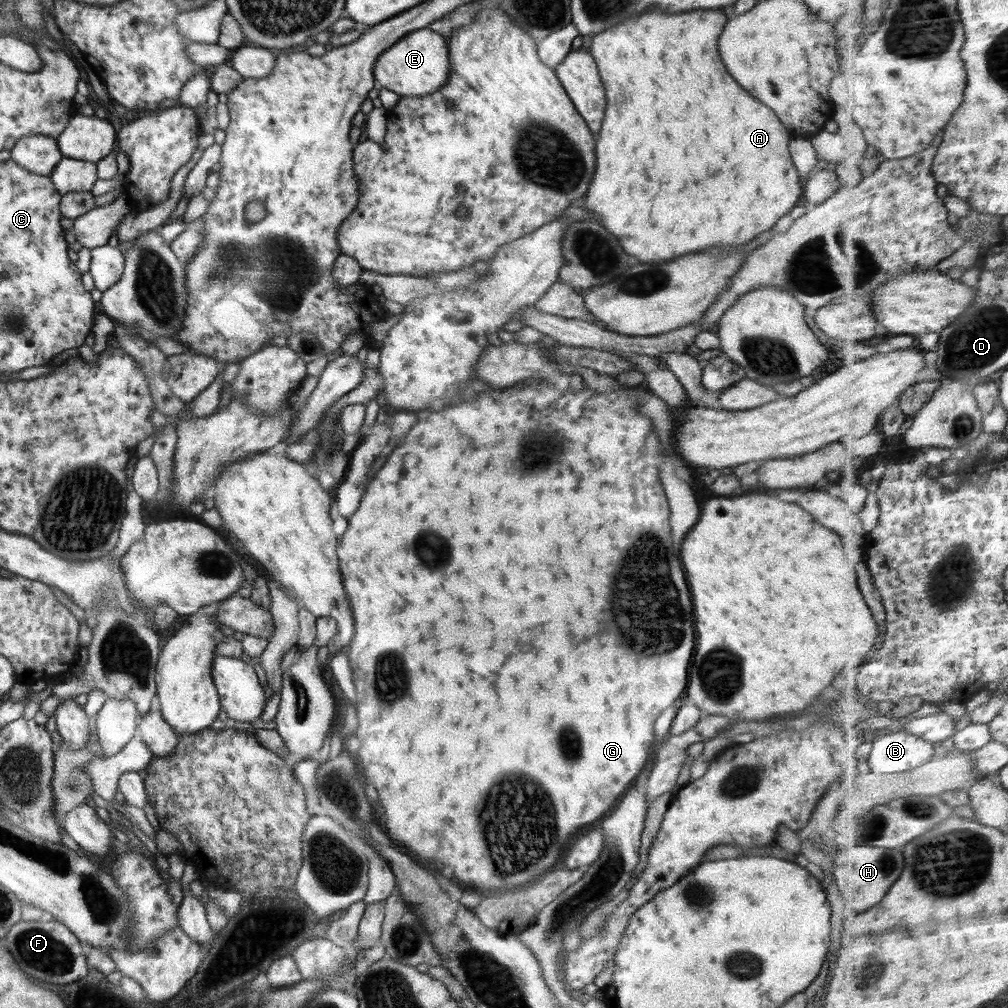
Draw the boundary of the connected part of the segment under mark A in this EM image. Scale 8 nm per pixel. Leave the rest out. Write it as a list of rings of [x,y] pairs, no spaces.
[[[650,10],[592,36],[590,54],[596,61],[608,102],[606,102],[606,116],[596,146],[596,174],[586,194],[586,208],[598,216],[598,220],[610,232],[610,236],[612,234],[616,236],[615,239],[622,245],[623,251],[638,260],[656,260],[656,262],[660,260],[658,262],[660,264],[665,263],[664,260],[708,251],[709,248],[737,249],[755,238],[759,239],[770,234],[776,221],[794,209],[796,202],[802,196],[803,191],[800,186],[802,178],[796,172],[789,151],[791,134],[784,128],[773,110],[766,108],[762,102],[754,100],[736,80],[732,80],[732,76],[726,72],[718,56],[716,38],[722,34],[726,22],[728,18],[718,10],[684,12],[684,14],[662,14],[658,10]]]

